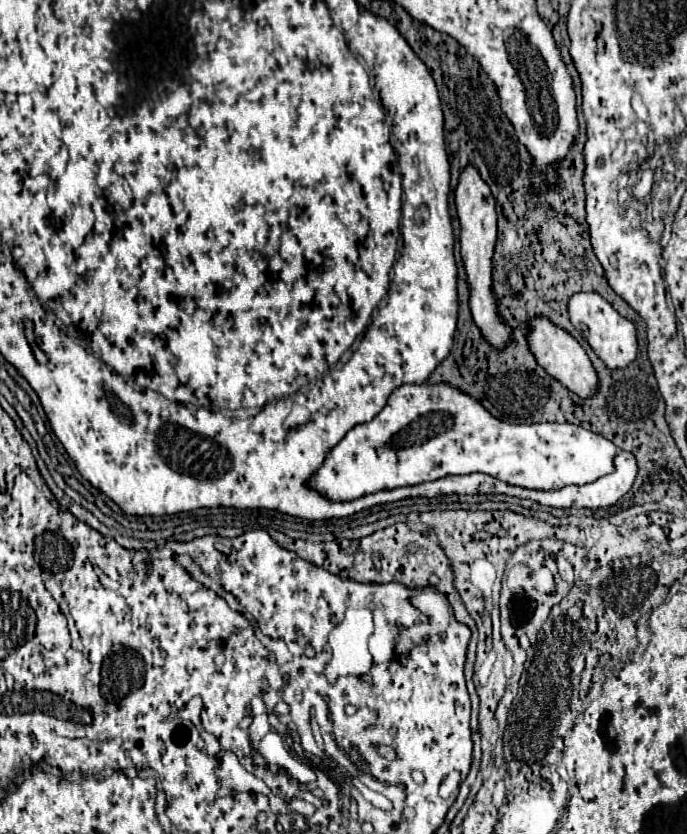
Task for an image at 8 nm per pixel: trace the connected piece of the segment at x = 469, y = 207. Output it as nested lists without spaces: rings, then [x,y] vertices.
[[[466,166],[460,174],[456,192],[456,210],[462,224],[460,232],[460,244],[462,244],[462,260],[468,274],[470,284],[470,310],[474,316],[474,322],[480,326],[486,340],[496,346],[498,350],[504,348],[504,344],[510,340],[510,328],[502,324],[496,310],[496,298],[492,294],[492,252],[496,244],[496,200],[492,196],[490,186],[480,178],[480,172],[474,166]]]

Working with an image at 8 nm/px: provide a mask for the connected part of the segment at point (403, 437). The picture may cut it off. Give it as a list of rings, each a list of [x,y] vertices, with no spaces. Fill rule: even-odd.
[[[404,384],[396,388],[382,412],[366,424],[354,426],[338,446],[332,448],[322,468],[312,478],[312,488],[330,500],[354,500],[370,492],[390,490],[398,486],[414,486],[428,480],[438,480],[448,474],[482,472],[500,478],[508,484],[554,490],[570,484],[588,484],[614,470],[616,446],[604,436],[576,424],[540,422],[540,424],[508,424],[484,410],[476,398],[468,398],[462,390],[442,384]]]

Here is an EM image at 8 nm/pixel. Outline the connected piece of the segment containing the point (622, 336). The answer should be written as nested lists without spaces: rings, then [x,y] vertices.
[[[574,294],[568,304],[570,322],[574,328],[584,336],[584,340],[590,344],[594,354],[610,368],[618,370],[624,366],[630,366],[638,356],[638,342],[636,342],[636,328],[630,320],[622,318],[600,294]]]

